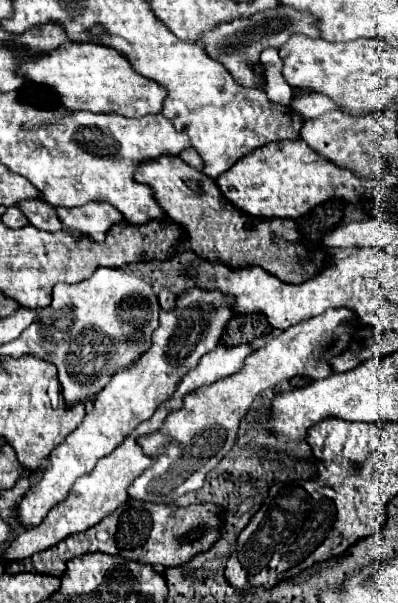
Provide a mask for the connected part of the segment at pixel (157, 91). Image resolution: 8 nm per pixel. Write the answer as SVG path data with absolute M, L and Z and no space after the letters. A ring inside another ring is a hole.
M68 42L52 54L34 60L28 58L18 72L32 82L52 86L64 98L64 106L72 110L116 112L122 116L140 118L146 114L158 114L166 96L164 86L136 74L126 56L120 56L114 48L92 42Z

